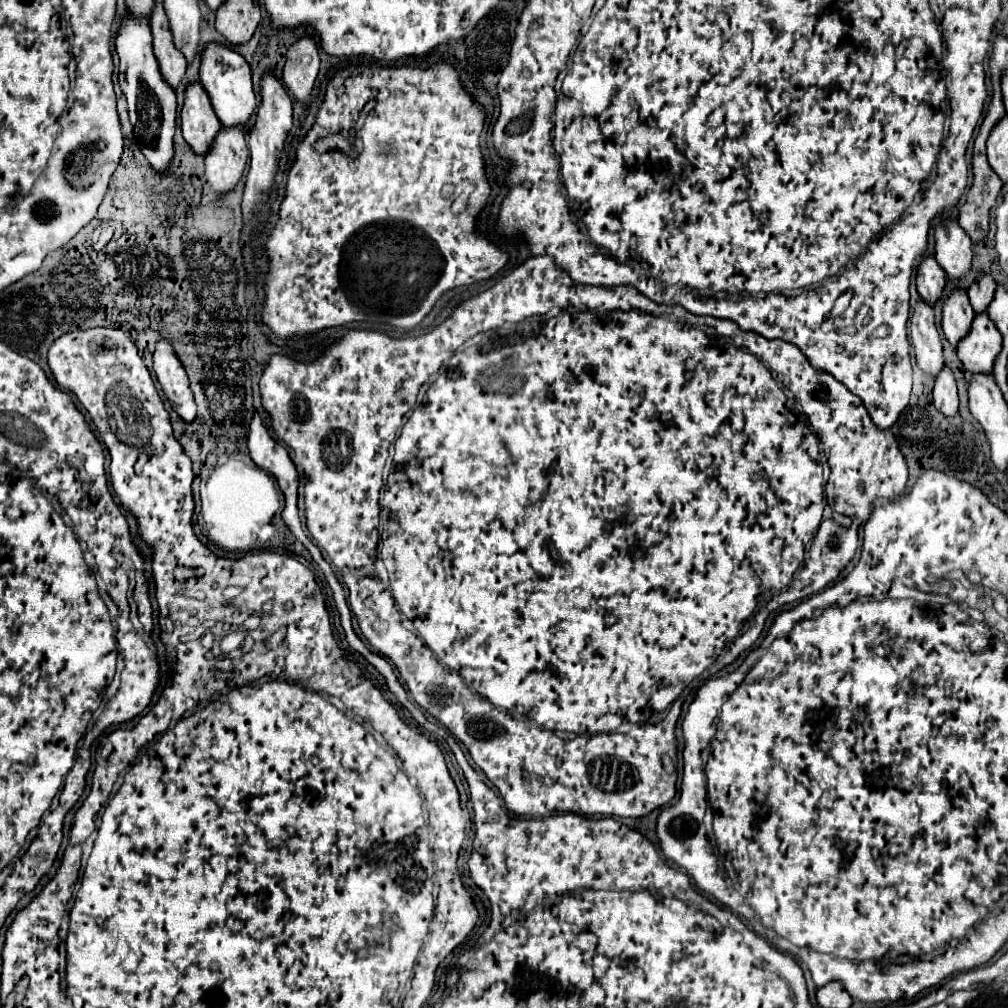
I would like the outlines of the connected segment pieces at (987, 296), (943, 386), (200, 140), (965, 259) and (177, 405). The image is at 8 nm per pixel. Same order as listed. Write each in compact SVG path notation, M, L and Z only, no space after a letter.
M980 277L970 289L968 289L968 297L970 297L970 305L974 309L976 315L986 313L988 305L994 299L994 291L996 291L996 283L992 277Z
M942 369L942 373L936 377L934 385L934 407L944 413L946 417L954 417L958 413L958 393L956 393L956 381L950 369Z
M200 83L188 85L186 103L182 107L180 119L186 143L192 147L196 155L206 157L216 135L220 133L220 121Z
M958 223L936 225L936 261L952 281L972 271L972 241Z
M160 339L156 343L154 373L172 409L184 421L192 421L196 417L196 403L188 385L188 375L184 371L184 365L180 363L170 339Z

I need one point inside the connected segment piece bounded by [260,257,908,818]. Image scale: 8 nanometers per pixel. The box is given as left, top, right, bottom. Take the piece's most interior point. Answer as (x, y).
(585, 507)

